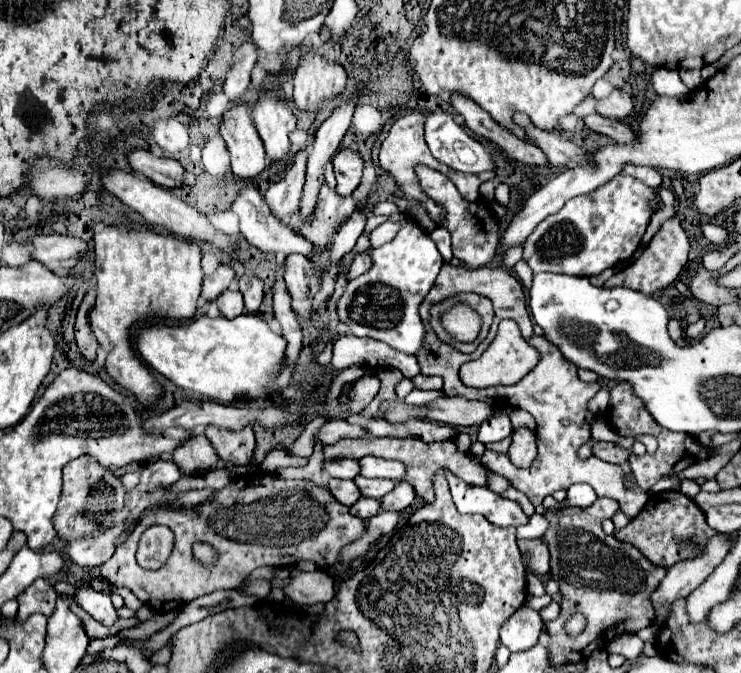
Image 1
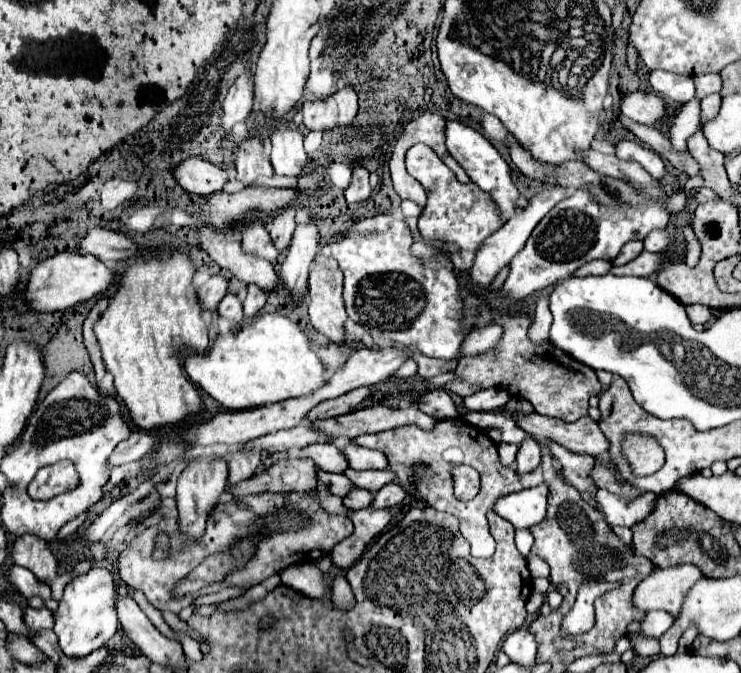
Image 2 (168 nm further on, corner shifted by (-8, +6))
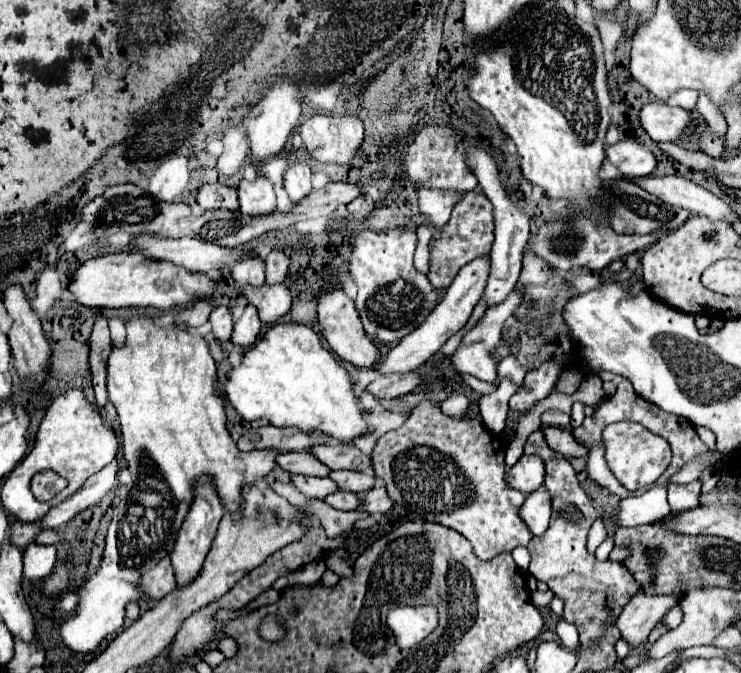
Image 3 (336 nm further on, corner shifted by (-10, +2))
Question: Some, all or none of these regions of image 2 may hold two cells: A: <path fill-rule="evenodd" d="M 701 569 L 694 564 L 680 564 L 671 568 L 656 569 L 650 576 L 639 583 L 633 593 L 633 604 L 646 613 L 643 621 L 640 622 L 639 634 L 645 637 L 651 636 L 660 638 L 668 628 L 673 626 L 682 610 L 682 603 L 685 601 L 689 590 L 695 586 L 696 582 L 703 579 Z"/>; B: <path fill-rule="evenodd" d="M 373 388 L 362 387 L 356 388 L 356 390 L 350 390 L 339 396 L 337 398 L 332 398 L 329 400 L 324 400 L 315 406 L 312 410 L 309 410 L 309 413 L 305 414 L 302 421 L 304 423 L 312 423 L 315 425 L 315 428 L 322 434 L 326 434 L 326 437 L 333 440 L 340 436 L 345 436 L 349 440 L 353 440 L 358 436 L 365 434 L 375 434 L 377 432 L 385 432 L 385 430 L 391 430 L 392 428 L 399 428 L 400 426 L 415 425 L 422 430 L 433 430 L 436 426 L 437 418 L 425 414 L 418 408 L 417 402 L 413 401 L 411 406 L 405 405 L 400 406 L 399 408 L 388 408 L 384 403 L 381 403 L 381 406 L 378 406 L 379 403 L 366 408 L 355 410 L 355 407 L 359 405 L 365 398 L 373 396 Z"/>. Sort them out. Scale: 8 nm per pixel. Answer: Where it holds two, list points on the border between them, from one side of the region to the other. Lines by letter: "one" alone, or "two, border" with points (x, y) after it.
A: two, border (646, 613), (650, 610), (663, 609), (675, 618)
B: two, border (354, 409), (340, 415), (322, 418), (312, 423)

